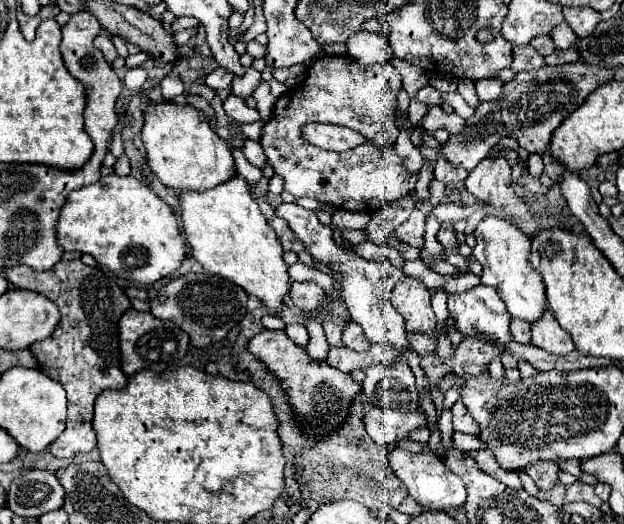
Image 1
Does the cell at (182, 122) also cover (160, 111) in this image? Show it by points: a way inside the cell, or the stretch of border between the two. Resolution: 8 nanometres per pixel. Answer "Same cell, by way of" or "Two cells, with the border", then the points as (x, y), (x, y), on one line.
Same cell, by way of (169, 120)

